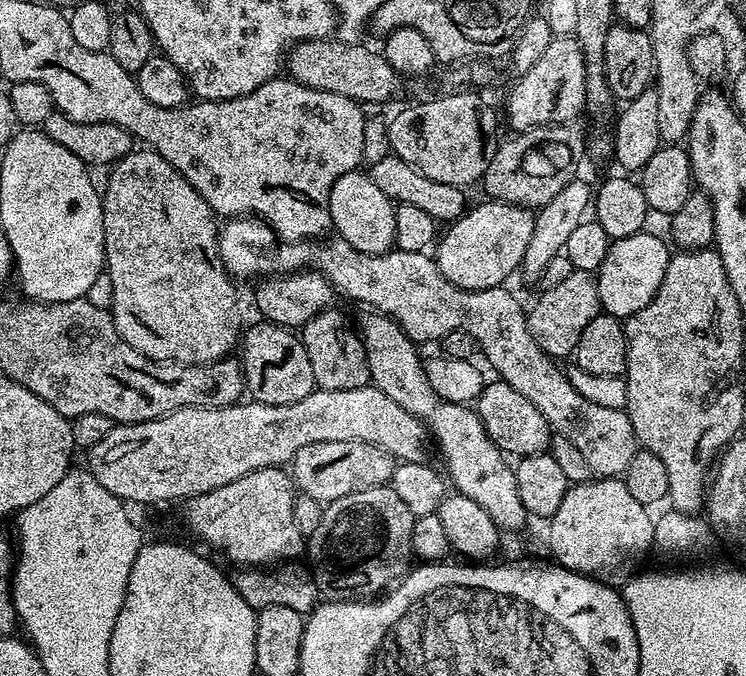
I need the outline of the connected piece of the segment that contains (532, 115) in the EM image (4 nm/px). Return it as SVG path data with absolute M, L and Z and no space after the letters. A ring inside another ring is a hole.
M557 36L549 39L549 44L540 52L540 57L520 76L520 81L508 92L508 120L516 127L517 133L529 132L532 128L541 128L547 124L567 124L575 121L580 111L585 111L586 62L579 42L572 36Z

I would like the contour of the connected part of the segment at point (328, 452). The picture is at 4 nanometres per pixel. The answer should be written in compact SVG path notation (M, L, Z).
M314 442L310 446L302 446L302 450L298 450L298 454L290 462L290 475L295 487L303 495L321 502L331 502L346 494L387 485L392 479L393 467L393 456L373 444L366 442Z

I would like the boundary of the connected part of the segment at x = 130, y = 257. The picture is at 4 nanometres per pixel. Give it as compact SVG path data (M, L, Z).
M129 150L121 160L111 165L108 181L102 184L102 226L104 227L104 266L106 275L109 278L109 286L112 291L112 302L110 311L112 321L116 324L116 332L138 354L142 354L151 360L169 360L179 364L213 364L216 360L223 360L229 355L228 352L237 347L238 341L242 336L242 327L240 328L240 308L236 305L236 288L233 277L228 275L224 269L224 264L220 260L220 246L218 243L218 217L212 211L212 207L156 152L151 150L140 150L136 152Z

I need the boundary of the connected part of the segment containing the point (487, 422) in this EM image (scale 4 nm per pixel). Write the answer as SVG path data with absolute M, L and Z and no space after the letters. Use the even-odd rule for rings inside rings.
M499 378L489 379L480 396L475 399L474 407L488 437L509 457L533 456L549 451L554 433L542 410L534 406L531 396L518 394L518 390L514 390L514 386L506 381Z

